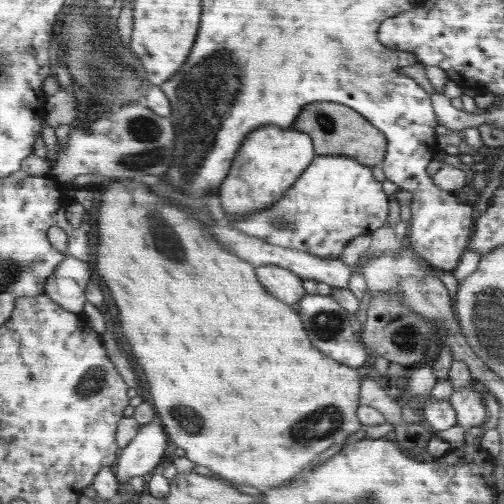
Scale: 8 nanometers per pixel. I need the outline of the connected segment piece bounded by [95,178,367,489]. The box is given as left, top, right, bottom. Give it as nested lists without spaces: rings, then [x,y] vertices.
[[[113,178],[100,190],[100,204],[95,210],[97,252],[96,269],[98,275],[108,286],[112,298],[120,311],[122,332],[132,347],[132,352],[138,360],[138,364],[148,377],[150,384],[150,396],[155,406],[156,417],[164,421],[168,436],[178,448],[186,453],[186,458],[202,464],[206,468],[212,468],[212,472],[223,480],[237,484],[248,484],[260,488],[276,488],[284,484],[292,484],[296,476],[304,476],[312,464],[317,464],[318,456],[324,456],[328,448],[336,448],[336,444],[348,444],[364,433],[364,420],[360,420],[360,391],[363,390],[363,381],[367,370],[351,368],[351,365],[342,364],[332,360],[311,343],[310,334],[303,324],[302,318],[296,310],[285,304],[274,294],[269,293],[258,280],[255,266],[246,260],[236,257],[230,250],[226,250],[215,237],[210,236],[204,228],[208,228],[200,220],[188,218],[184,210],[174,208],[166,198],[154,196],[146,186],[136,184],[132,178]]]

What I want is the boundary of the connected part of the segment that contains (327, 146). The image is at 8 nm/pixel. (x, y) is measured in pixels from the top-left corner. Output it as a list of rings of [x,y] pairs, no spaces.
[[[319,101],[308,104],[299,116],[291,128],[308,133],[308,136],[313,138],[315,150],[320,156],[352,156],[354,160],[362,161],[368,168],[376,166],[386,158],[387,137],[353,108],[330,101]]]

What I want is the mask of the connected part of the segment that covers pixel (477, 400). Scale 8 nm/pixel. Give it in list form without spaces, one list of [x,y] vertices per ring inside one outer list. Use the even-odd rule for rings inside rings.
[[[474,381],[461,390],[455,390],[450,395],[450,404],[456,411],[456,424],[464,430],[468,430],[472,426],[480,427],[490,414],[486,412],[486,406],[482,404],[482,396],[476,392],[476,382]]]

